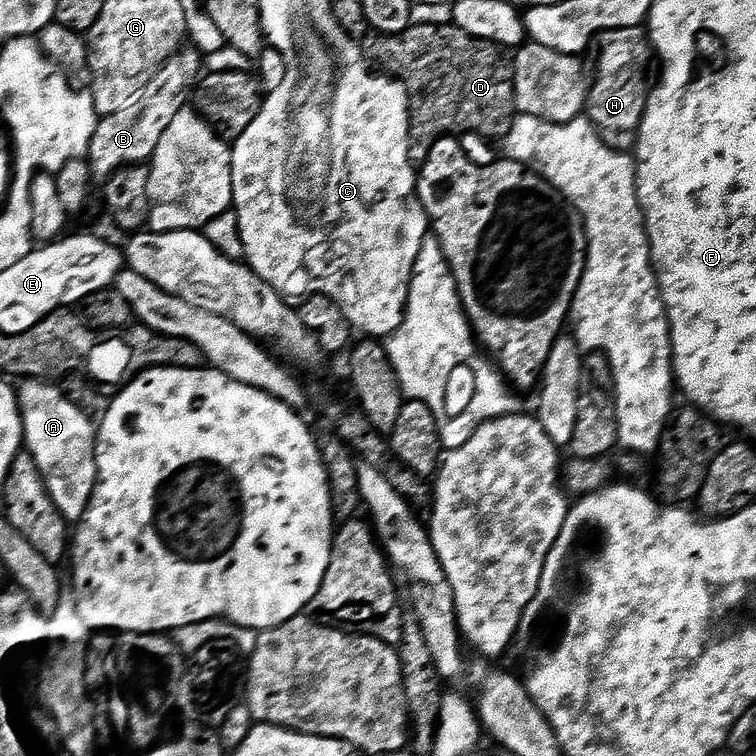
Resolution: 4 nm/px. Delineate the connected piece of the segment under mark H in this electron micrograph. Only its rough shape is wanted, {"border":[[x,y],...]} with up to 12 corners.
{"border":[[643,27],[601,32],[586,119],[631,153],[654,53]]}

